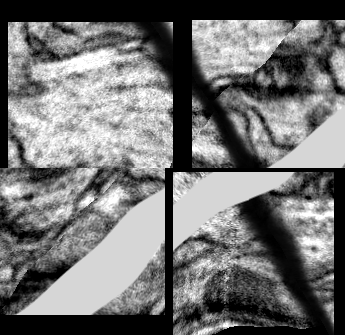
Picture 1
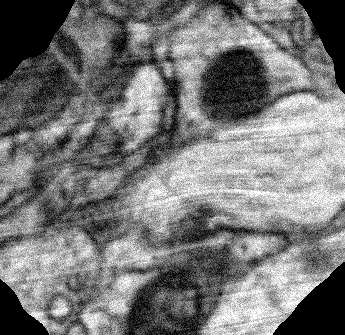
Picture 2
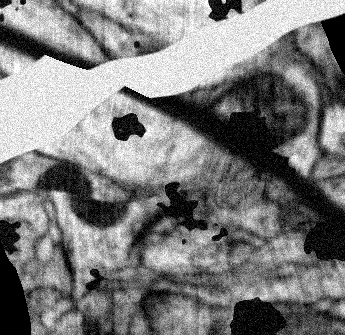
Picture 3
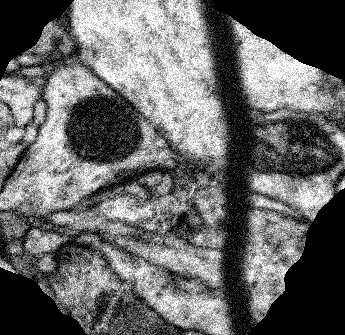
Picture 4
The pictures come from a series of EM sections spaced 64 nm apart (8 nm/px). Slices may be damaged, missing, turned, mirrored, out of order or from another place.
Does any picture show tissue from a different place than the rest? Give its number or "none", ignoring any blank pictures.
none

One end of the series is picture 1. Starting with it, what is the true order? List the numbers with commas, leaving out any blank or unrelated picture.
1, 2, 3, 4

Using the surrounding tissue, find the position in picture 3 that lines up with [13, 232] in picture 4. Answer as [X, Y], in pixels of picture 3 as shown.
[100, 307]

